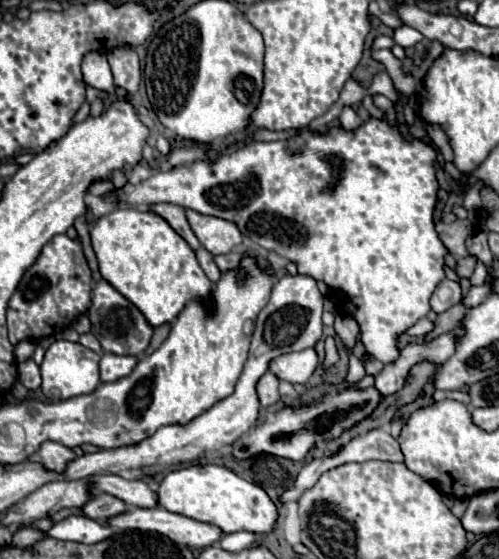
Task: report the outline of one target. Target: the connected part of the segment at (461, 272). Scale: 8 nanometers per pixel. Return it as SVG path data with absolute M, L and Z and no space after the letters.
M468 254L464 258L458 258L454 272L458 274L458 278L470 278L472 272L474 272L474 268L476 268L476 262L478 262L478 258L472 256L472 254Z

